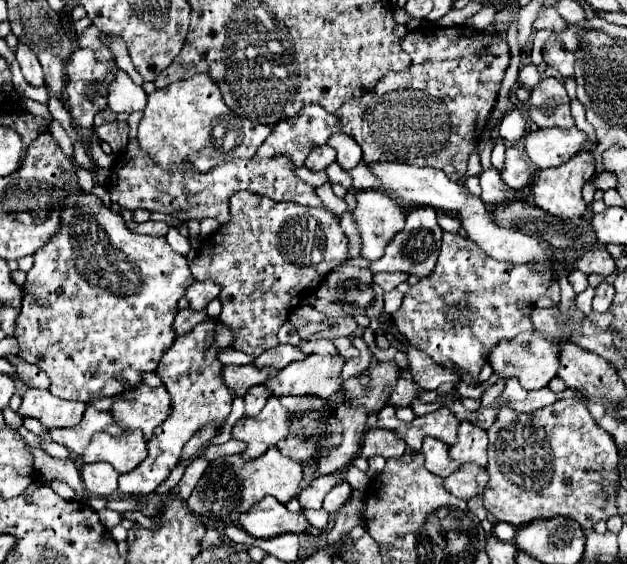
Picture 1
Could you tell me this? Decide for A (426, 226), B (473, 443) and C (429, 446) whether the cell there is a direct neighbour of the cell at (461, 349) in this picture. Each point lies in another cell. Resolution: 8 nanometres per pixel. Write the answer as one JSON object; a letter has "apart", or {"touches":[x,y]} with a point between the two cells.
{"A":{"touches":[436,259]},"B":"apart","C":"apart"}

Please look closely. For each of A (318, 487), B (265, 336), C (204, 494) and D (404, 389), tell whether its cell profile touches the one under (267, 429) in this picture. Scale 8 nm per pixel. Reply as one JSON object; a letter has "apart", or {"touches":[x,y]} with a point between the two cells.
{"A":"apart","B":"apart","C":{"touches":[257,457]},"D":"apart"}

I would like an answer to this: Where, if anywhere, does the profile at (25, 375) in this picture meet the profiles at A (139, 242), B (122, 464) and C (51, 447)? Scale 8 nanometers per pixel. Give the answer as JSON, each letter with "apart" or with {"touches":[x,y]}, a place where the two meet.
{"A":{"touches":[37,367]},"B":"apart","C":"apart"}

